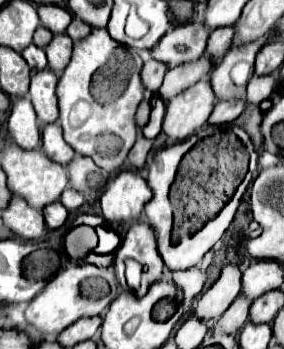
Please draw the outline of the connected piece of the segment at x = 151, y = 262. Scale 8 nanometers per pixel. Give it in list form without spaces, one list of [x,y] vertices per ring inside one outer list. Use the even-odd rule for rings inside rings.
[[[134,223],[128,229],[128,233],[124,235],[120,247],[114,251],[114,269],[116,269],[116,277],[118,277],[118,283],[122,285],[122,289],[126,289],[124,259],[134,259],[134,257],[136,257],[136,261],[146,267],[146,279],[142,281],[140,289],[134,291],[136,297],[144,297],[148,287],[156,281],[160,281],[162,271],[164,271],[164,263],[156,249],[154,233],[148,223]]]

